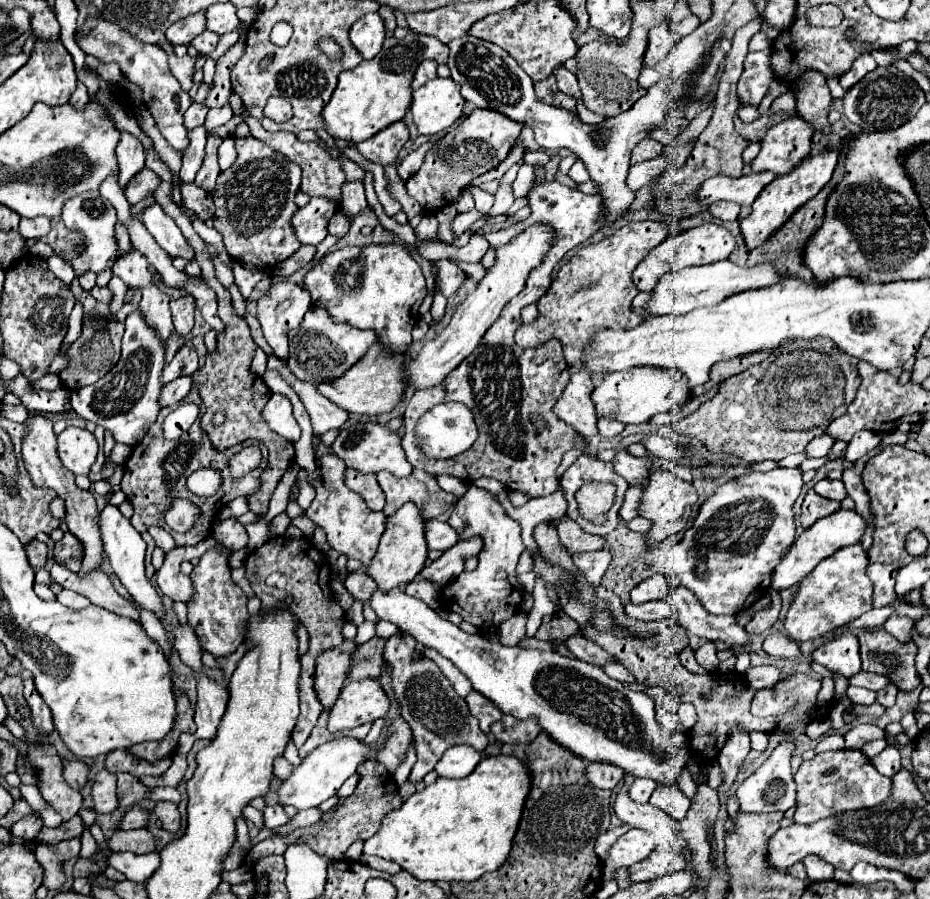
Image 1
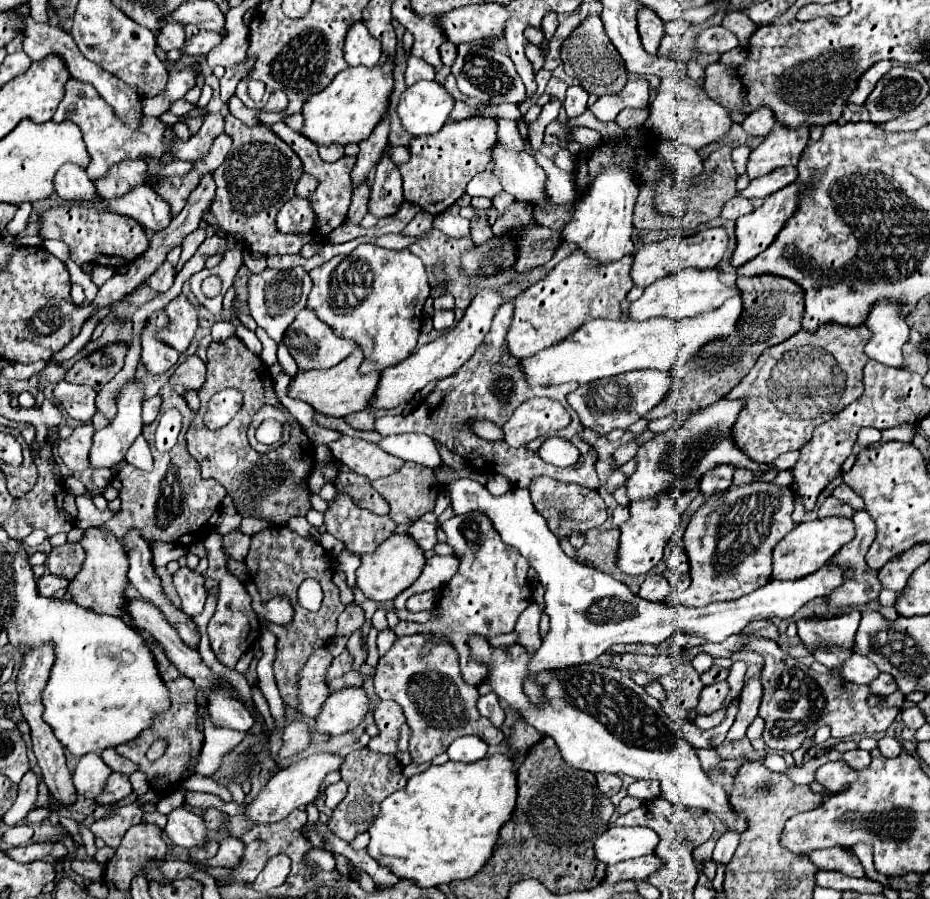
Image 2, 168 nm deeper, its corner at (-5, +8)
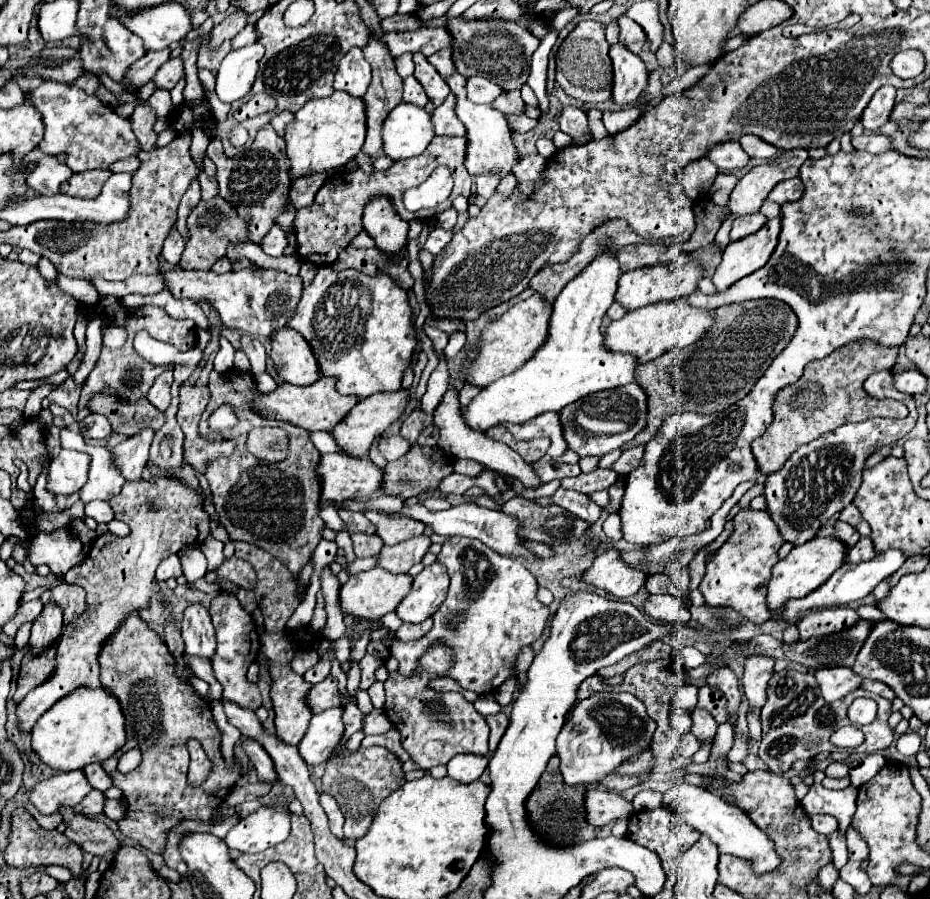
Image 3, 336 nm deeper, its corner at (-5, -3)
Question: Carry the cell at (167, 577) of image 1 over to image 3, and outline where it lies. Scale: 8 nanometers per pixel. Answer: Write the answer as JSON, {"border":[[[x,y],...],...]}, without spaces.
{"border":[[[192,603],[186,607],[180,631],[182,631],[182,639],[186,643],[188,655],[200,655],[206,659],[210,659],[214,655],[216,637],[214,637],[210,613],[204,605]]]}

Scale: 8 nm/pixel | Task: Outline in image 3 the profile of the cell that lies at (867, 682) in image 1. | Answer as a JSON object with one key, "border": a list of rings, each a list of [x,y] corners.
{"border":[[[830,667],[830,669],[818,669],[816,671],[816,681],[822,689],[822,697],[830,701],[842,699],[846,693],[856,691],[864,677],[856,675],[850,667]]]}

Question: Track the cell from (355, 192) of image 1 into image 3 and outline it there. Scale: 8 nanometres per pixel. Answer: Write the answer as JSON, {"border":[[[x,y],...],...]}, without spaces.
{"border":[[[370,31],[370,37],[368,37],[368,43],[366,43],[366,47],[362,51],[364,51],[366,61],[372,65],[372,83],[368,85],[368,91],[362,97],[364,103],[366,103],[366,115],[368,115],[368,133],[366,133],[366,143],[364,143],[362,151],[366,155],[374,157],[378,151],[382,151],[382,135],[380,135],[380,131],[382,131],[384,119],[402,101],[402,79],[396,73],[394,59],[392,59],[388,47],[384,47],[384,43],[378,41],[372,31]]]}

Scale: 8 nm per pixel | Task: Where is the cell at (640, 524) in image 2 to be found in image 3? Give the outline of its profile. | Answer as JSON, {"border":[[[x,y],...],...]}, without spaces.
{"border":[[[610,549],[602,553],[584,573],[584,581],[610,591],[616,599],[626,599],[644,585],[646,575],[644,571],[624,567],[624,563],[620,563],[620,555],[616,555],[616,549]]]}

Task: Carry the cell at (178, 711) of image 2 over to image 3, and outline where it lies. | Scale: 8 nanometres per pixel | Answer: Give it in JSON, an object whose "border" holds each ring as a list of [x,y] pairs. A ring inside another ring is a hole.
{"border":[[[134,611],[118,631],[106,639],[100,651],[100,681],[120,699],[126,715],[128,743],[118,751],[118,755],[134,747],[142,751],[142,763],[130,773],[120,773],[116,769],[118,759],[114,759],[114,755],[102,763],[102,767],[112,775],[114,785],[124,791],[124,799],[128,803],[128,813],[118,827],[138,845],[152,853],[162,853],[166,833],[182,819],[208,821],[216,815],[242,773],[240,765],[234,769],[226,767],[220,753],[220,731],[212,719],[210,703],[198,697],[188,683],[182,683],[174,675],[174,657],[170,655],[164,639],[158,637],[146,621],[142,621],[140,613]],[[192,737],[202,743],[212,761],[212,771],[200,787],[188,785],[190,757],[186,741]]]}

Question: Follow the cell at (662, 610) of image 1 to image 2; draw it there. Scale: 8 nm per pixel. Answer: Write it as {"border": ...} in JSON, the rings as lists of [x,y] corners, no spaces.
{"border":[[[770,482],[728,488],[724,494],[704,502],[684,534],[692,584],[686,591],[671,592],[665,603],[702,607],[712,602],[742,598],[768,584],[772,574],[772,548],[794,528],[792,512],[792,490]]]}

